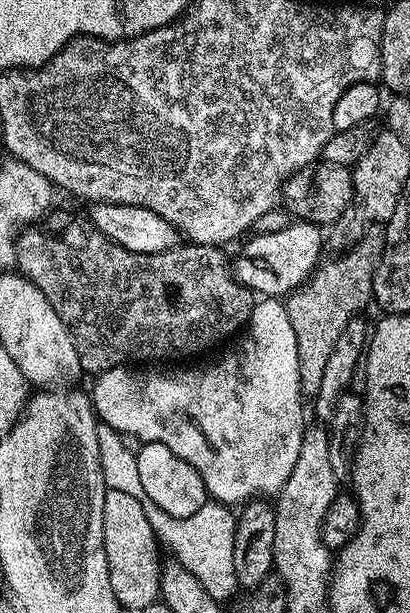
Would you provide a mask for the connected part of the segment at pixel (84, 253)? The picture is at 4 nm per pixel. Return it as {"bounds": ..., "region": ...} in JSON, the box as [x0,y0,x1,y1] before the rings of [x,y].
{"bounds":[16,219,255,375],"region":[[[73,219],[73,229],[64,229],[61,223],[54,224],[50,229],[45,227],[30,227],[18,236],[17,239],[17,263],[16,268],[24,276],[47,295],[51,307],[63,319],[63,323],[69,328],[69,333],[73,337],[73,342],[77,348],[77,354],[81,360],[82,370],[87,374],[96,375],[107,371],[111,367],[127,365],[136,366],[138,363],[157,363],[153,361],[177,361],[173,363],[185,363],[188,357],[197,357],[200,353],[209,353],[216,345],[224,343],[228,337],[233,337],[242,332],[248,326],[249,316],[255,304],[254,294],[250,293],[240,281],[237,280],[234,270],[231,268],[231,261],[225,258],[226,250],[216,245],[194,245],[192,243],[178,244],[171,250],[165,250],[159,254],[139,254],[129,253],[128,249],[113,242],[109,238],[103,241],[57,241],[60,233],[89,233],[93,226],[89,224],[86,229],[81,229],[81,219]]]}

